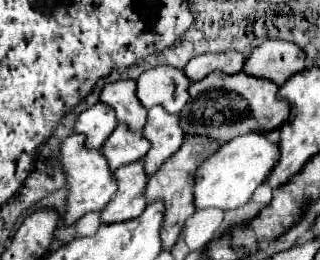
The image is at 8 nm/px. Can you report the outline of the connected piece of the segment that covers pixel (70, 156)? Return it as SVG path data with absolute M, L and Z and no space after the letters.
M71 134L61 142L59 148L59 164L65 174L65 188L67 188L67 210L63 216L65 226L71 226L81 216L89 212L101 212L105 204L113 198L117 186L113 182L113 172L109 170L109 164L105 162L101 150L85 150L85 138L81 134Z

